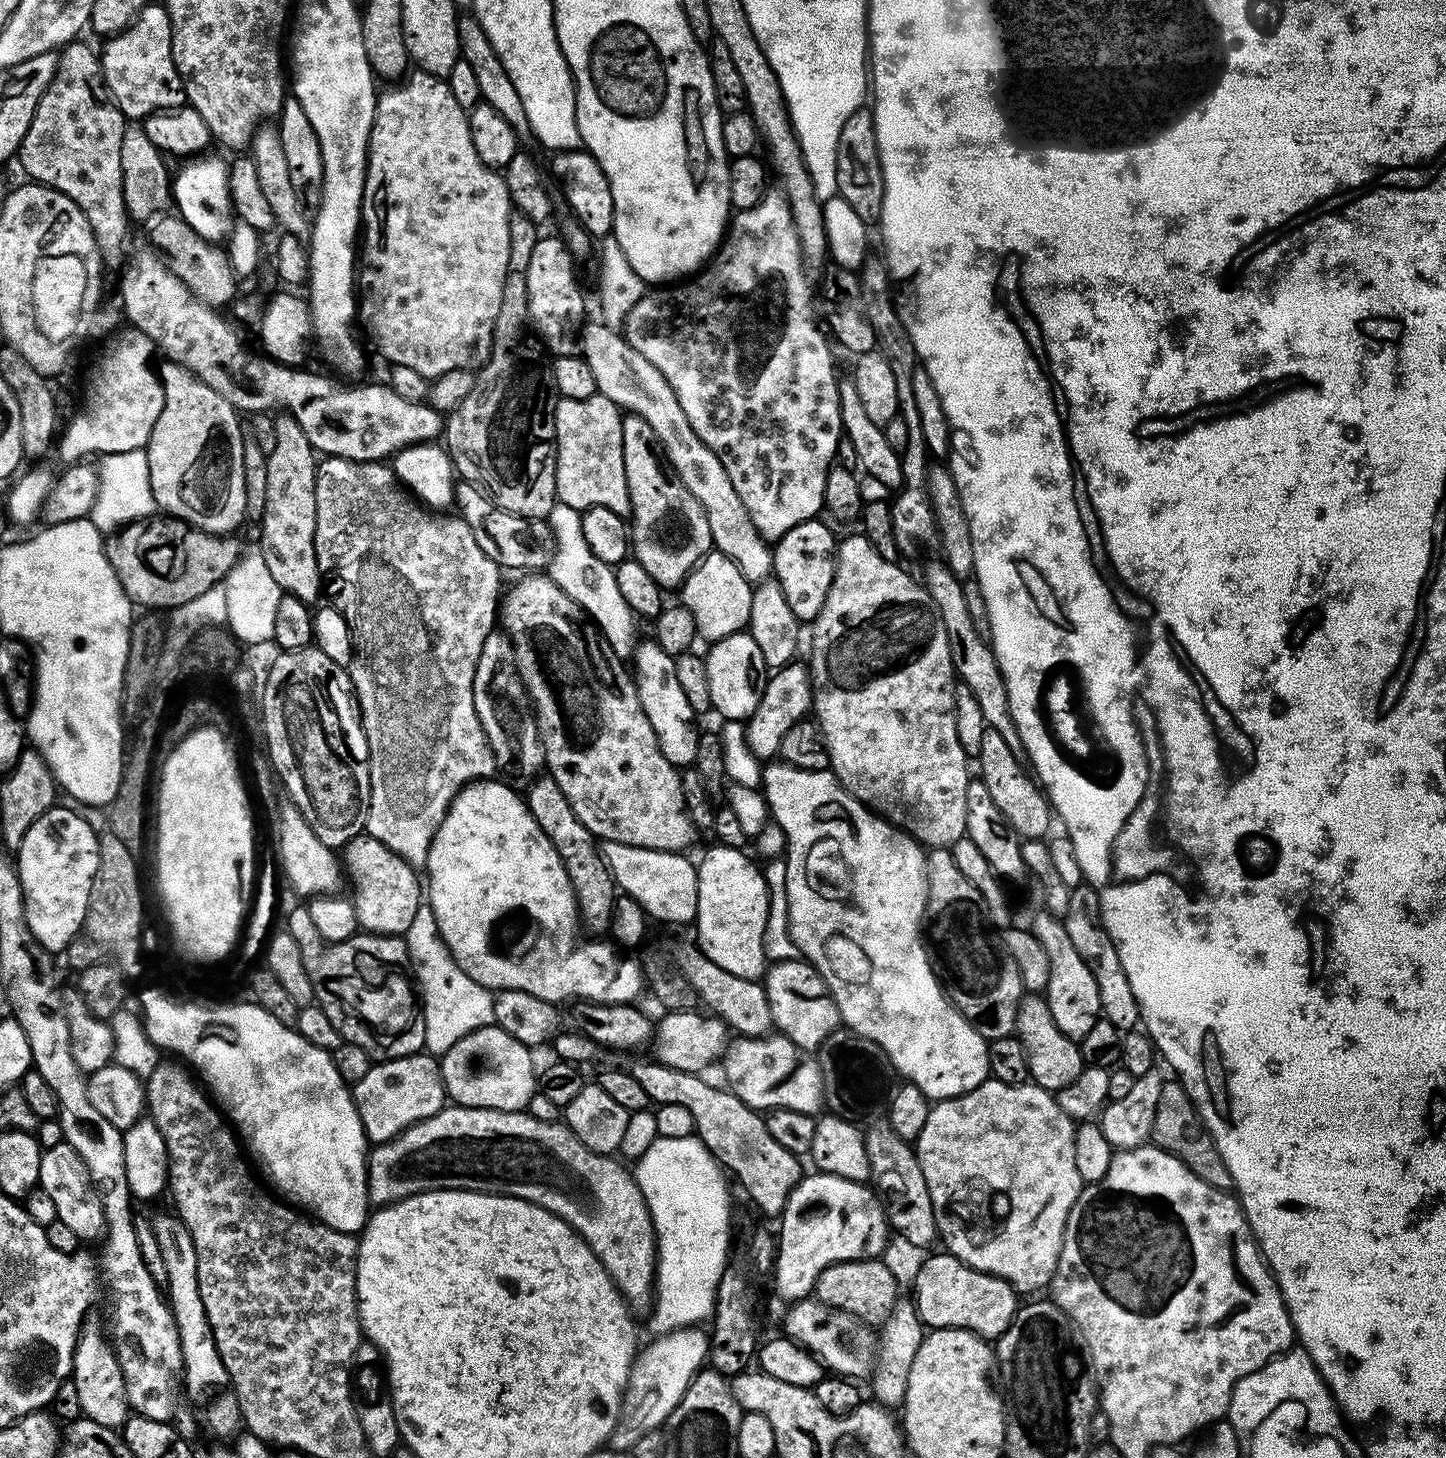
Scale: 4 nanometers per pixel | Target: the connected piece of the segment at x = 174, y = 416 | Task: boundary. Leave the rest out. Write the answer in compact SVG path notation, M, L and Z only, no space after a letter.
M168 362L162 368L162 383L162 414L158 414L158 422L154 422L154 430L146 445L152 503L164 511L161 513L183 520L185 524L202 532L211 532L213 536L235 533L235 528L246 520L246 478L242 474L242 442L246 432L240 429L238 409L177 362Z

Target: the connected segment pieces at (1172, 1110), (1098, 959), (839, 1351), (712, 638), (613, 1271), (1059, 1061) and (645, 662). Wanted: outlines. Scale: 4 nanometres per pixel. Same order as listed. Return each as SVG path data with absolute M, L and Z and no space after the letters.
M1168 1078L1164 1081L1162 1094L1158 1094L1158 1110L1154 1114L1151 1139L1155 1147L1174 1154L1195 1176L1202 1178L1202 1182L1215 1188L1225 1190L1232 1188L1232 1179L1218 1154L1216 1143L1212 1141L1212 1135L1204 1126L1196 1103L1190 1098L1190 1094L1179 1079Z
M1082 882L1077 888L1071 889L1069 910L1062 919L1070 940L1074 942L1078 954L1082 954L1082 962L1086 962L1086 966L1090 966L1090 974L1094 974L1101 1017L1118 1029L1135 1029L1141 1023L1140 1003L1138 998L1134 998L1134 990L1130 990L1130 978L1126 978L1126 970L1122 970L1122 958L1118 958L1116 942L1110 938L1102 923L1100 899L1091 884Z
M809 1298L797 1300L783 1313L783 1335L807 1348L827 1369L844 1378L867 1377L875 1369L878 1357L878 1336L869 1325L846 1310L826 1306L822 1301Z
M713 550L692 569L692 573L684 579L678 595L681 596L683 607L686 607L694 614L696 631L701 637L704 636L708 642L715 642L726 638L730 634L747 629L750 618L750 602L752 601L753 585L744 576L742 570L723 553Z
M446 1106L438 1114L426 1118L417 1124L411 1124L407 1130L396 1136L395 1139L385 1144L377 1145L368 1158L368 1195L369 1201L376 1206L394 1204L406 1197L416 1196L419 1192L439 1192L441 1190L455 1190L458 1192L489 1192L491 1196L513 1196L519 1200L525 1200L536 1204L539 1208L546 1209L550 1214L562 1218L574 1229L580 1237L590 1246L590 1250L600 1259L602 1266L610 1274L610 1278L616 1283L616 1289L620 1295L628 1301L633 1309L644 1308L653 1303L654 1285L656 1283L656 1233L652 1230L652 1219L648 1214L648 1207L644 1204L644 1195L640 1193L636 1185L636 1177L631 1171L623 1168L625 1165L619 1159L612 1156L600 1156L592 1152L583 1144L572 1131L563 1123L550 1124L542 1122L538 1118L523 1112L498 1112L489 1108L461 1108L459 1106Z
M1025 994L1020 999L1015 1035L1019 1036L1026 1050L1031 1083L1050 1093L1058 1093L1070 1086L1070 1082L1074 1082L1074 1078L1078 1078L1078 1074L1086 1066L1079 1043L1058 1030L1058 1022L1054 1022L1054 1014L1050 1014L1050 1006L1043 995Z
M655 642L637 643L634 649L636 672L634 679L636 690L640 693L640 705L644 708L646 718L656 735L656 743L660 752L671 764L688 766L695 761L702 736L696 733L698 714L686 702L686 694L682 694L682 686L678 686L678 674L674 674L675 659L668 656Z

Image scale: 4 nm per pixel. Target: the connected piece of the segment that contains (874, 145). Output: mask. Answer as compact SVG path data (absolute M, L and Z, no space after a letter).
M861 106L854 110L854 114L850 114L850 118L846 118L842 134L838 134L836 165L838 195L845 199L850 204L850 209L865 222L879 221L884 209L884 171L876 137L876 118L871 107Z

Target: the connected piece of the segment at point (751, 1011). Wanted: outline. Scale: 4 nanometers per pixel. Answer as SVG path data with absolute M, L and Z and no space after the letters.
M693 946L682 956L682 969L685 978L696 992L696 999L711 1015L721 1019L733 1033L740 1036L766 1036L773 1031L770 1002L760 980L747 980L730 974L722 966L713 962L699 947Z

